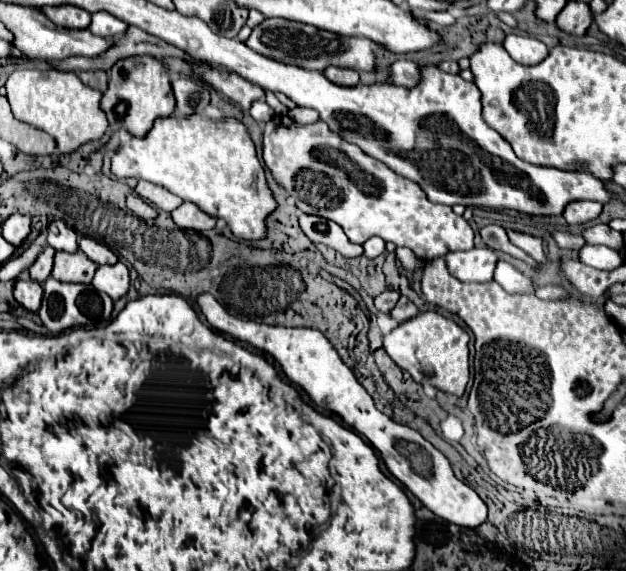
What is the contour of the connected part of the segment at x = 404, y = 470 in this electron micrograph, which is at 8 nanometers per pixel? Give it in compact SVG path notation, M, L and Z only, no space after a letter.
M200 293L196 297L196 303L204 313L206 321L214 329L232 335L238 341L246 341L248 345L272 355L284 369L286 377L292 383L300 385L318 407L340 415L346 425L350 425L356 433L362 433L372 443L372 447L380 451L388 471L402 485L406 485L406 489L414 493L434 515L438 515L448 523L468 527L468 529L476 529L482 523L486 523L488 507L476 495L476 491L454 477L448 459L436 447L432 447L418 431L392 421L390 417L386 417L382 411L374 407L374 401L368 395L368 391L358 383L352 369L348 369L342 363L340 355L336 353L336 349L330 345L330 341L324 337L322 331L272 327L272 325L234 317L210 293Z

